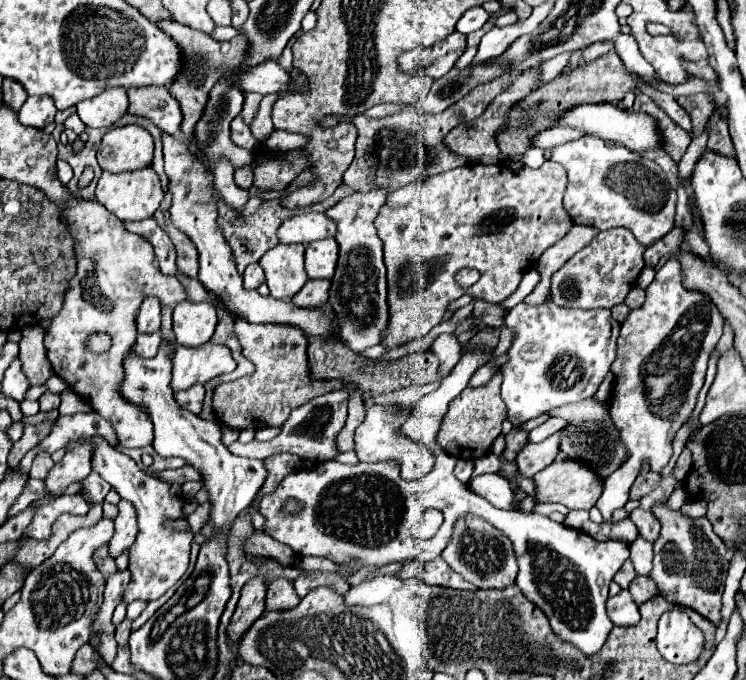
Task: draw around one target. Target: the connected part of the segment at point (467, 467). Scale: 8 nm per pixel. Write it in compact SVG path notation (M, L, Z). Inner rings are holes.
M458 460L458 464L456 464L456 478L466 484L466 482L470 480L472 468L474 468L474 466L472 466L470 460Z

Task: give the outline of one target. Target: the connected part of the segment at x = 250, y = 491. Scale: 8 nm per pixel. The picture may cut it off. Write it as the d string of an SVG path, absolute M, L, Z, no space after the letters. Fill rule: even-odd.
M160 346L160 352L152 360L138 360L138 366L128 366L128 356L124 360L124 380L118 386L118 392L122 398L138 408L142 408L152 424L154 424L154 450L158 456L170 458L180 456L198 472L202 474L202 482L208 488L210 502L212 502L212 514L210 524L226 530L234 522L234 518L252 504L258 490L262 488L266 480L266 466L264 460L250 460L240 458L228 452L228 448L220 440L220 424L202 420L196 414L180 408L172 398L170 378L172 378L172 356L168 356L170 350Z

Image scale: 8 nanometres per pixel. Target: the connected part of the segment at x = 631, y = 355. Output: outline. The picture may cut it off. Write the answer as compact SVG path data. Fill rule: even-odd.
M670 258L646 288L644 306L632 310L620 328L618 354L612 364L616 386L608 412L620 428L622 442L630 456L610 474L604 492L596 502L596 508L606 522L612 522L612 512L624 508L628 502L630 486L634 484L644 458L654 472L668 464L672 456L672 438L694 410L696 396L704 384L710 352L722 336L724 318L718 306L708 296L702 298L698 290L686 290L682 280L684 274L678 258Z

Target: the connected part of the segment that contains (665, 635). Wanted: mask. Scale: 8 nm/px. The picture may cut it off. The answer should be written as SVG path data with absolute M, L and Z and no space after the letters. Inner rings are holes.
M674 608L660 616L656 646L672 664L688 664L700 658L704 634L690 622L684 610Z

